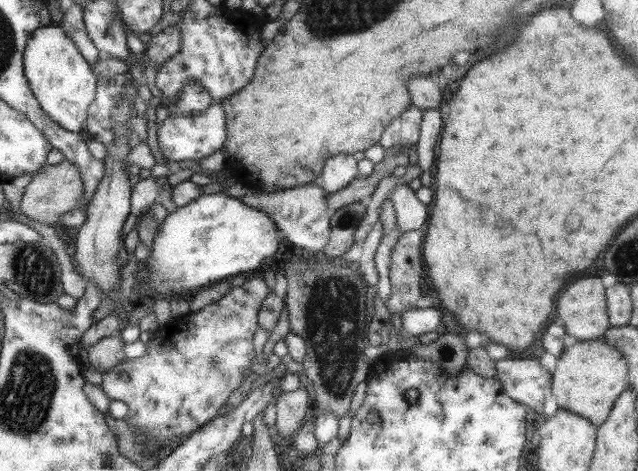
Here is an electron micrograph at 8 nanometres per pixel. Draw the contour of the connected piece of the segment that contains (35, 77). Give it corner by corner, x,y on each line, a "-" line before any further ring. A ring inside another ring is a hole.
49,25
32,33
24,53
24,66
31,89
43,109
63,129
80,133
87,123
91,104
98,92
99,79
93,67
81,53
77,43
67,35
61,25

